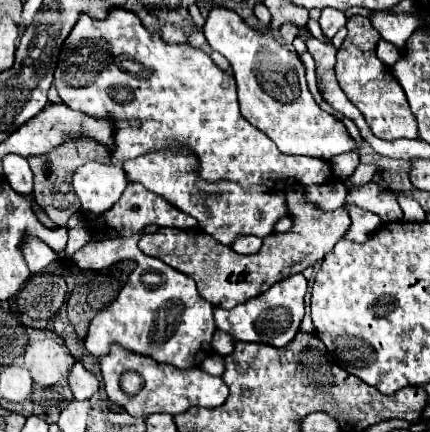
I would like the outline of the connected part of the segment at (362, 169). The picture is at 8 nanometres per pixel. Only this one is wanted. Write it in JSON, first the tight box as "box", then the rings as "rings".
{"box":[344,163,376,186],"rings":[[[360,163],[355,171],[344,181],[345,186],[361,186],[366,184],[376,174],[376,167],[371,164]]]}

